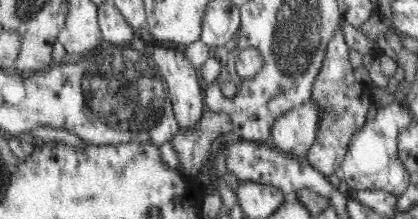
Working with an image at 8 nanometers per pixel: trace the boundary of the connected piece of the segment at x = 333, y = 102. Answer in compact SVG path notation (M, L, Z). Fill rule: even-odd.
M341 21L329 40L325 59L311 89L311 98L315 100L319 110L319 127L317 127L317 139L303 157L303 160L326 178L339 173L351 138L365 125L367 111L373 104L370 87L358 85L354 68L349 62L349 51L349 46L343 37L343 21Z

